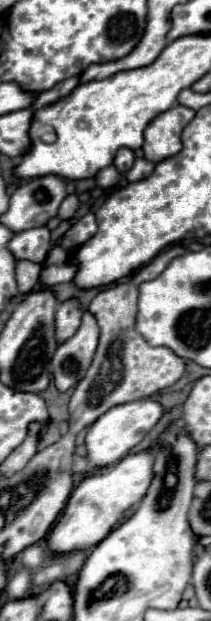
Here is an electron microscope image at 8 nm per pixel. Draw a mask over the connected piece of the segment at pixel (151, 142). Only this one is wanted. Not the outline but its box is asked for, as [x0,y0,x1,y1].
[143,104,195,162]

